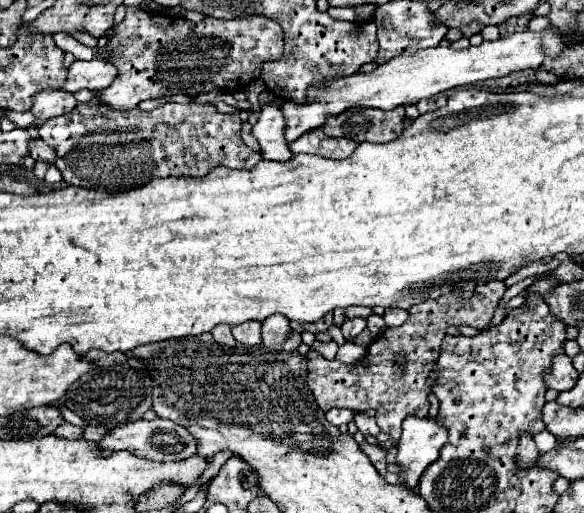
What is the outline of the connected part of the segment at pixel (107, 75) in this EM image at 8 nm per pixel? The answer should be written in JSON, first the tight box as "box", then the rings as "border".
{"box":[63,58,117,92],"border":[[[93,58],[89,62],[75,60],[69,68],[69,78],[63,84],[63,90],[67,92],[79,92],[83,88],[103,90],[115,80],[115,74],[117,74],[115,66],[111,66],[111,62],[107,60],[101,58]]]}

